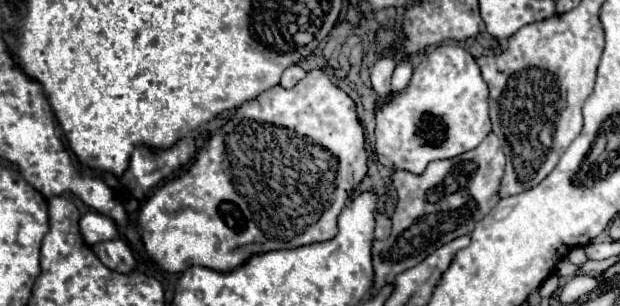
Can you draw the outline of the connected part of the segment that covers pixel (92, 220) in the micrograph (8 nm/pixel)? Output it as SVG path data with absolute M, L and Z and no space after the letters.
M88 211L80 217L80 235L84 235L84 241L88 245L118 239L118 227L110 217L104 217L102 213Z

